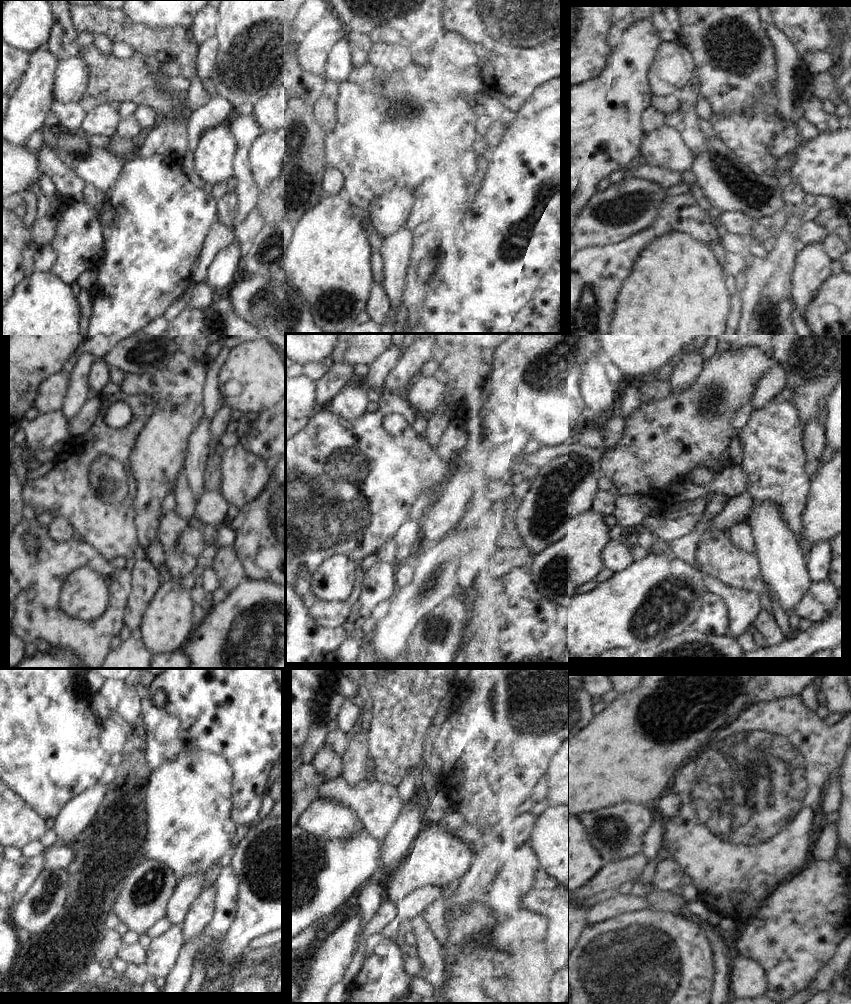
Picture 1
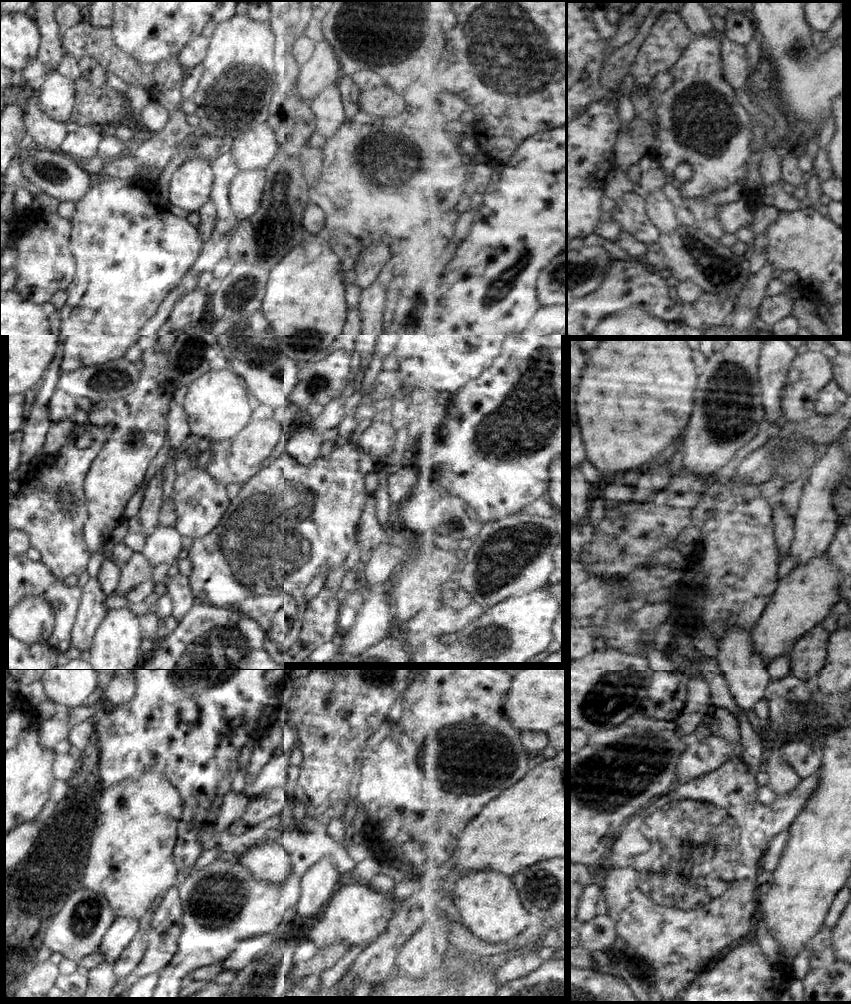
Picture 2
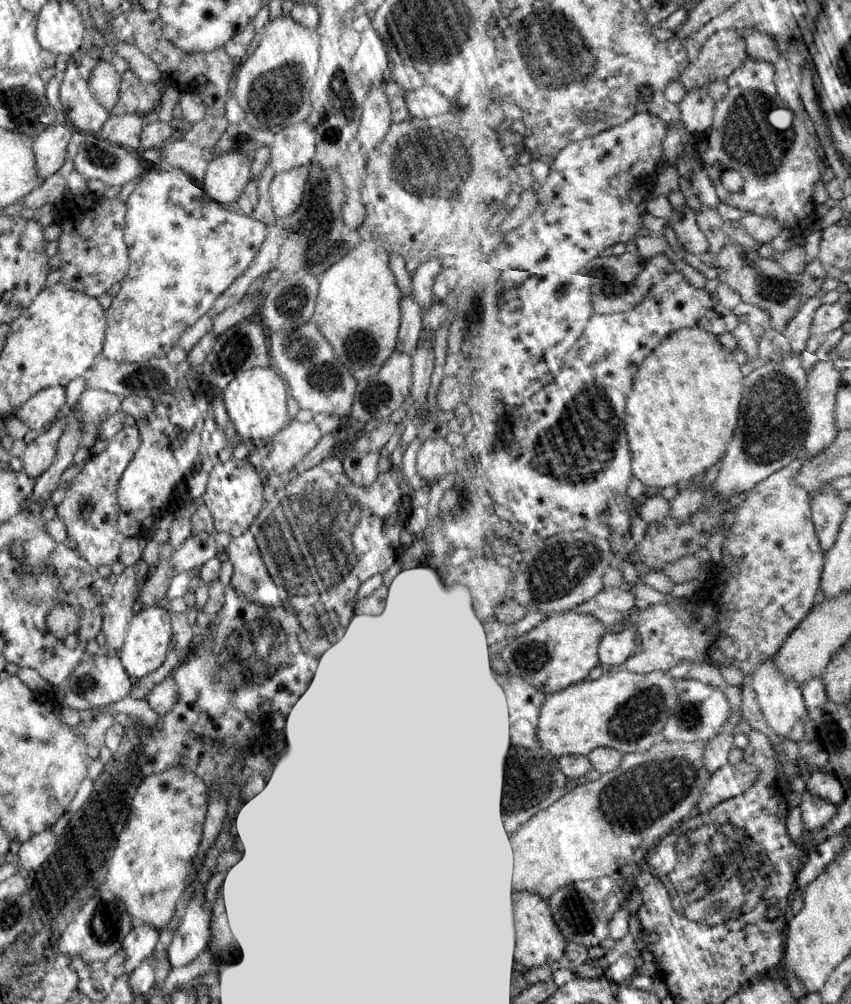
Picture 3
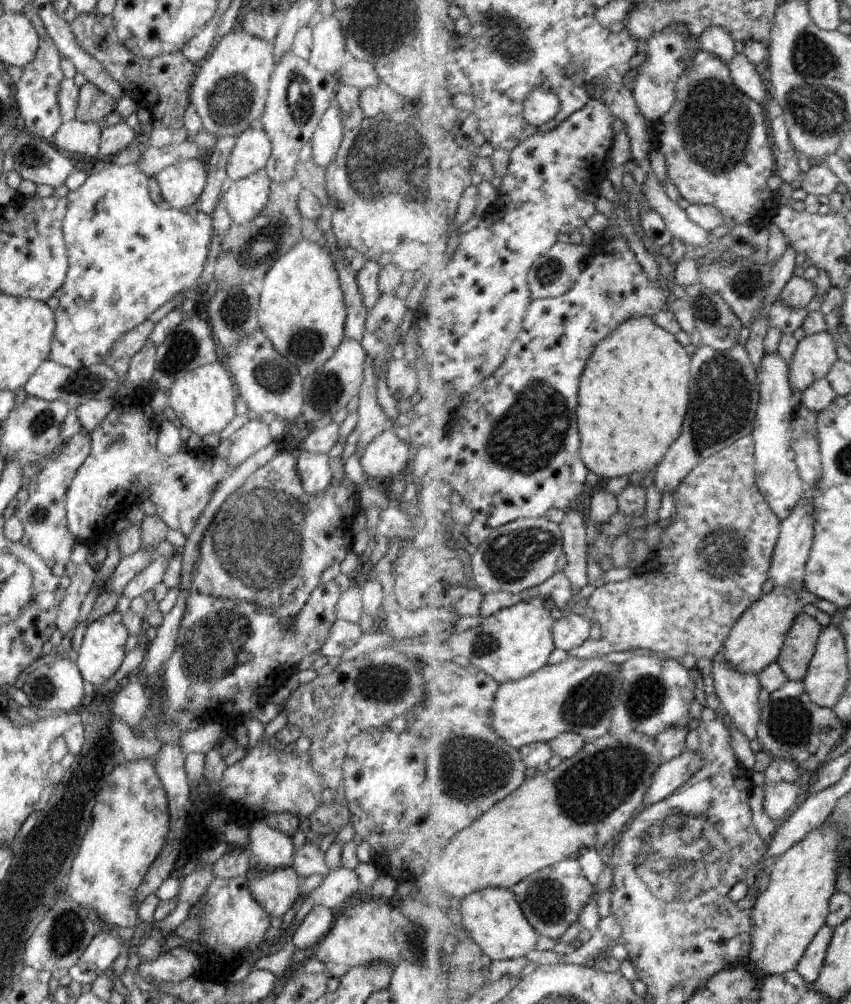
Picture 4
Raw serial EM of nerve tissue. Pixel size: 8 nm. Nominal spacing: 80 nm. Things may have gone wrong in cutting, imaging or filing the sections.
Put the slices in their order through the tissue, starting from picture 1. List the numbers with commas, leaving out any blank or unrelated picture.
1, 2, 3, 4

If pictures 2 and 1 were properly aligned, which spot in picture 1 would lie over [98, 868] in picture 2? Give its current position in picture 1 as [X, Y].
[153, 839]

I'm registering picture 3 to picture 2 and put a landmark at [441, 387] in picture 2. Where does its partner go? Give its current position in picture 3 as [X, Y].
[499, 404]

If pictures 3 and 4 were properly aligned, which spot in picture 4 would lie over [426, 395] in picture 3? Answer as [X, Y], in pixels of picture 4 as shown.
[375, 389]

